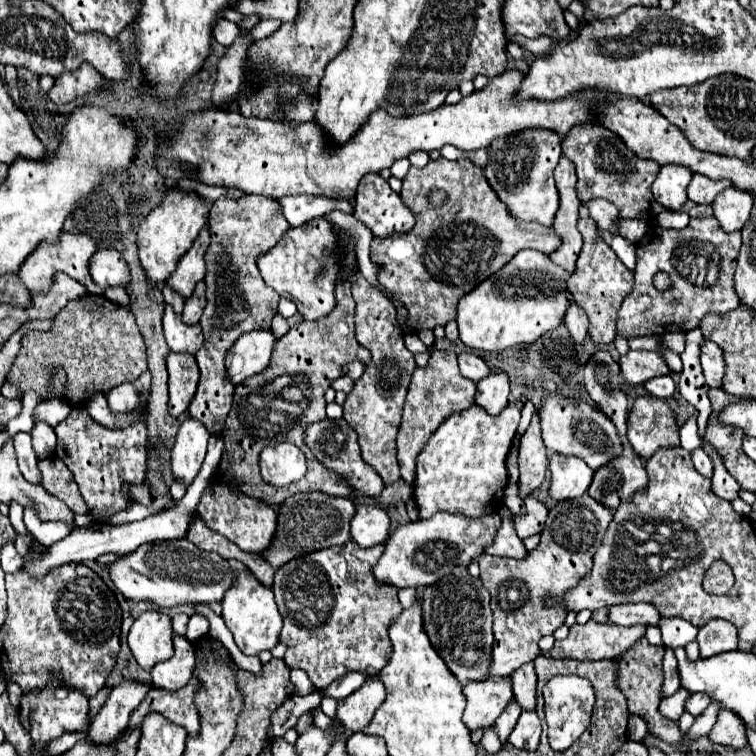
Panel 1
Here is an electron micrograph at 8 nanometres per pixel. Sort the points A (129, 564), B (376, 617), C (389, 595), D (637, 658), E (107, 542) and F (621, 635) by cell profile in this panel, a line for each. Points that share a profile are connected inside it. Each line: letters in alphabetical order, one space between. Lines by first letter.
A
B C
D
E
F

